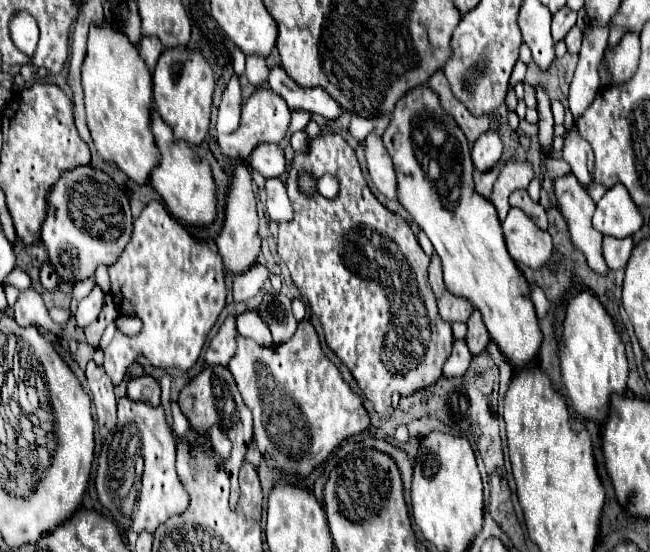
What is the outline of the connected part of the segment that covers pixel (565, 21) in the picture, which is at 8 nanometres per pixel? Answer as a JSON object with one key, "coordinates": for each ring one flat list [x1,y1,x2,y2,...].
{"coordinates":[[569,6,559,8,559,12,553,14,553,38,559,42,565,38,565,34,575,26,577,22,577,12,571,10]]}

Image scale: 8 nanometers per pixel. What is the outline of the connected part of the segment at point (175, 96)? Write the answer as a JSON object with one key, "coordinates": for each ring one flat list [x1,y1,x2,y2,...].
{"coordinates":[[187,48,163,50,153,70,153,102,163,122,167,122,173,128,175,138,185,140,193,146,205,140,211,120,213,86,213,70,199,52]]}

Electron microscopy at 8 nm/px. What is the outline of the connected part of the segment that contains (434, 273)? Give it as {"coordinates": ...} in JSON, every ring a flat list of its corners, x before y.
{"coordinates":[[433,254,433,260,429,264,429,282,431,282,433,294,437,298,437,308,439,308,441,318,447,322,467,322,473,312,473,306,469,300,447,292,443,278,441,278,441,264,439,264,437,254]]}

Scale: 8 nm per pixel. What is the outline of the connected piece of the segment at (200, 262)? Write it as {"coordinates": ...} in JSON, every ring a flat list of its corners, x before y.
{"coordinates":[[151,200,139,218,133,222,133,234,129,244,125,246,123,254,115,264,109,266,109,278,111,278,111,296,113,302,119,306,123,314,133,314,143,322,143,328,137,336,125,336,117,332,111,340,111,344,103,350,105,354,105,370,111,378,111,382,117,386,129,366,135,362,139,354,143,354,153,368,179,368,179,370,189,370,205,344,207,332,213,328,219,312,225,306,225,270,221,256,217,252,215,242,197,242,169,212,167,208]]}

